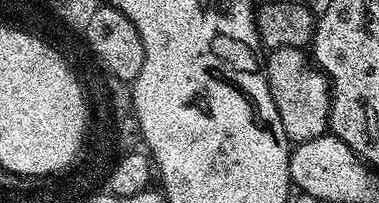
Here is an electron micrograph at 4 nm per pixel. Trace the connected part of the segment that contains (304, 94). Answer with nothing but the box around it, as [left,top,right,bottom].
[266,46,333,143]

